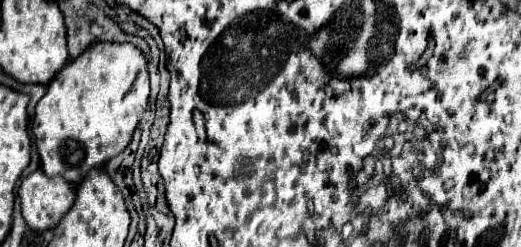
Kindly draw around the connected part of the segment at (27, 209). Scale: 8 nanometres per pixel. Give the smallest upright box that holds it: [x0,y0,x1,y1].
[19,170,75,230]

